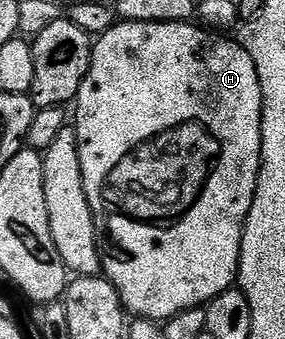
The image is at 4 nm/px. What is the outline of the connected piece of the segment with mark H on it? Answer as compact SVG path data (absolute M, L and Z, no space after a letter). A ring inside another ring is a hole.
M130 20L117 22L112 28L96 37L91 66L87 70L87 78L83 78L83 86L79 90L75 101L75 109L77 108L75 127L77 130L77 145L79 146L79 162L83 174L83 190L87 194L87 202L91 206L91 214L97 227L97 248L101 251L101 270L105 279L112 282L115 290L119 290L119 298L123 302L126 313L142 320L164 322L183 310L205 308L215 297L223 294L227 289L234 287L238 283L237 269L241 266L241 239L245 229L245 219L249 217L249 211L253 205L255 190L257 189L257 179L261 173L261 79L257 73L255 62L251 58L249 51L245 49L244 43L237 41L236 44L235 41L229 39L233 38L225 34L218 34L212 30L206 30L193 22L183 24L179 22L131 22Z

